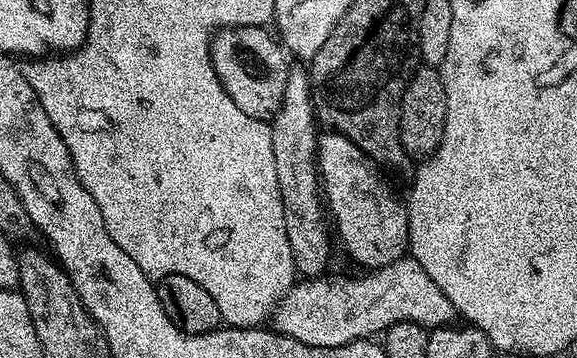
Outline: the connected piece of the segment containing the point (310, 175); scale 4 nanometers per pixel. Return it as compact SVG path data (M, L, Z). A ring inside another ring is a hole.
M290 71L287 78L287 90L283 90L283 102L272 118L271 127L273 130L271 142L275 150L275 178L279 178L279 194L283 198L283 222L287 222L287 242L291 242L291 258L297 267L297 275L301 278L326 275L330 271L331 228L327 223L327 208L323 203L323 189L317 171L319 125L317 114L313 111L313 89L309 87L308 71Z

